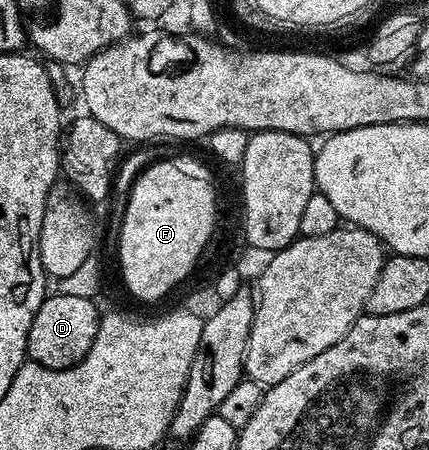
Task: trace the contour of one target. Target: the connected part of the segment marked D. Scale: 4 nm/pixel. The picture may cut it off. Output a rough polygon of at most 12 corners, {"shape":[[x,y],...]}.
{"shape":[[47,295],[27,358],[49,369],[80,363],[98,334],[91,298]]}

